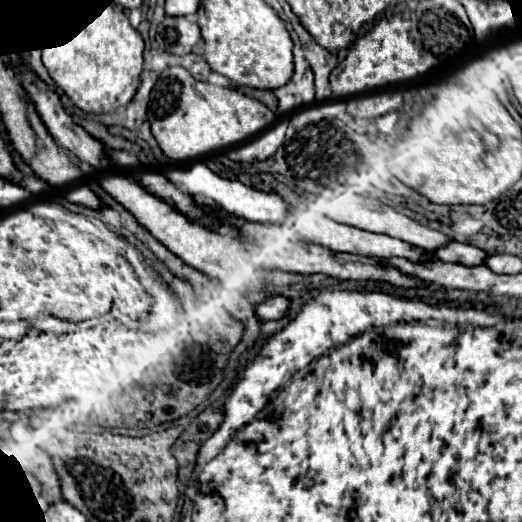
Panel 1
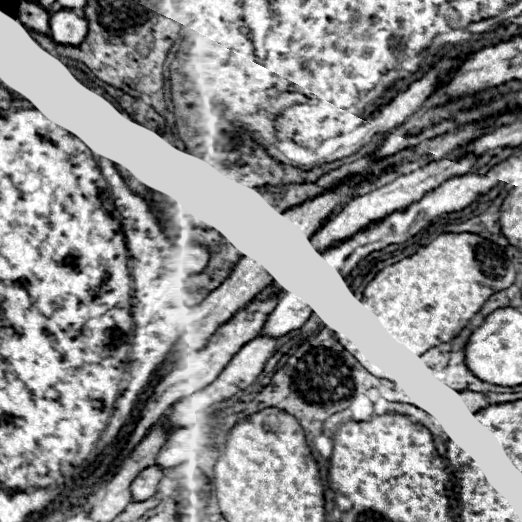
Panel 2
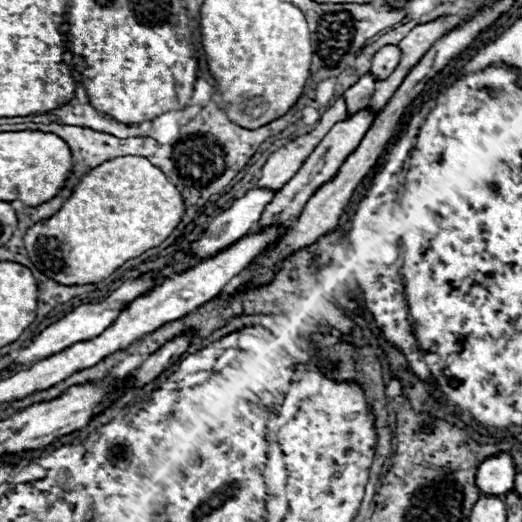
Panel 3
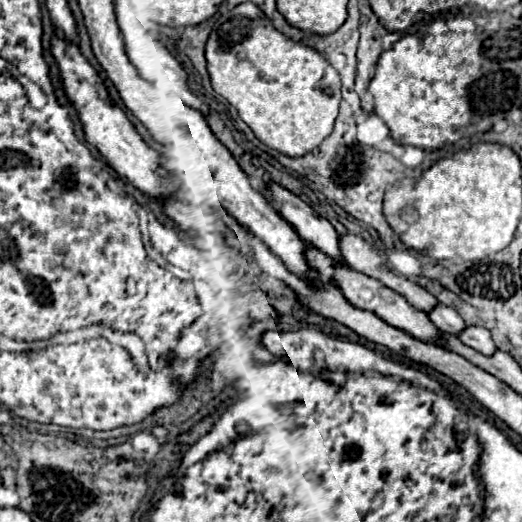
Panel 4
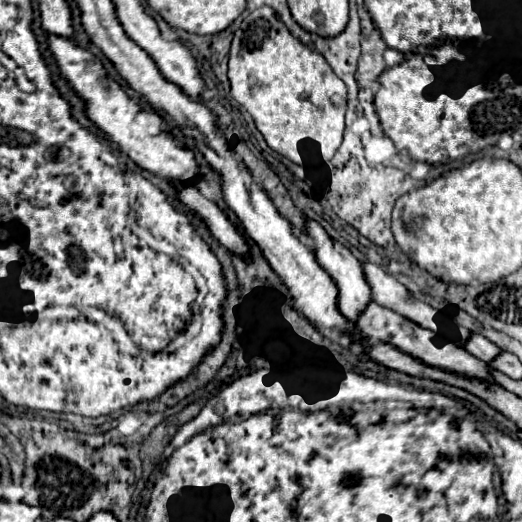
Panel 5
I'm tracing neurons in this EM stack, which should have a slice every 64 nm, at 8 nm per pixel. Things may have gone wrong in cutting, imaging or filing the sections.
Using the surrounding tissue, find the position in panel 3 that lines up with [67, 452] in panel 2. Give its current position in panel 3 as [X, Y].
[455, 99]

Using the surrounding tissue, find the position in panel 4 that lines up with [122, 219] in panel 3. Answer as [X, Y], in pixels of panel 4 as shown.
[277, 98]

